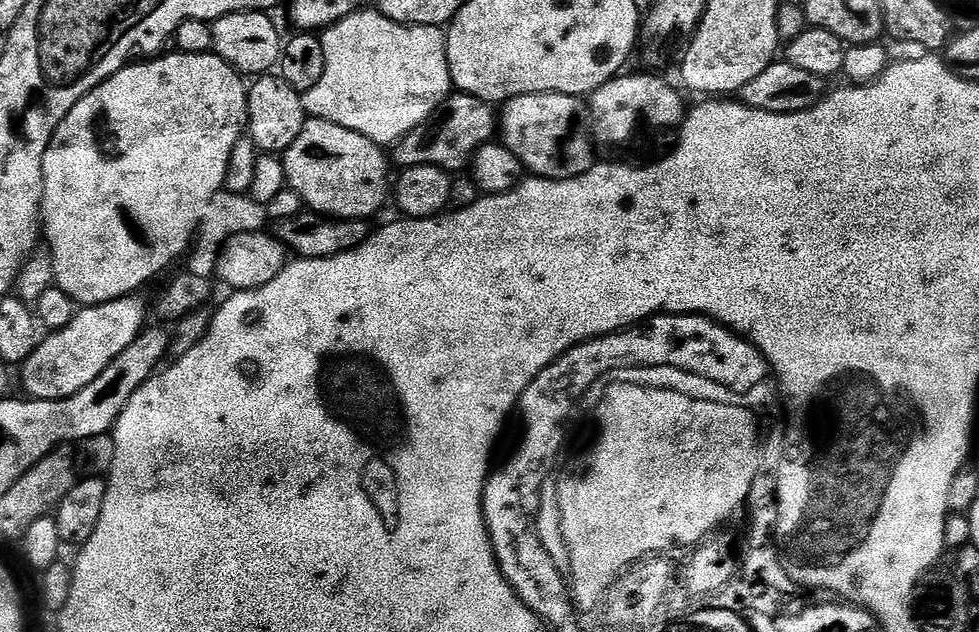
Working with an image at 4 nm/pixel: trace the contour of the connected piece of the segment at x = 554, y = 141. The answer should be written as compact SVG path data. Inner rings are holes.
M535 92L503 101L498 112L498 140L522 162L525 173L542 180L578 178L598 160L589 105L570 94Z

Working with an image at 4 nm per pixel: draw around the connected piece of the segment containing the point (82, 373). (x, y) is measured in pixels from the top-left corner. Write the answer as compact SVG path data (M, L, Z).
M133 294L105 304L81 307L70 326L48 332L19 369L18 384L24 387L23 395L34 400L61 400L90 386L90 382L94 382L94 378L98 378L98 374L102 374L102 370L106 370L110 362L114 362L114 358L118 358L118 354L122 354L122 350L126 350L126 346L134 343L144 331L144 319L148 312L150 316L150 308L140 298Z

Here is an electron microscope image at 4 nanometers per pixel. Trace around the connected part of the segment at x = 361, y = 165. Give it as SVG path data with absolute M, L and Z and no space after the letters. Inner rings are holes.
M305 119L302 134L294 138L294 146L283 152L282 159L288 179L287 187L298 193L305 209L313 208L321 217L333 220L368 220L387 200L389 203L390 160L385 149L354 130L346 130L346 126L338 126L325 120Z

